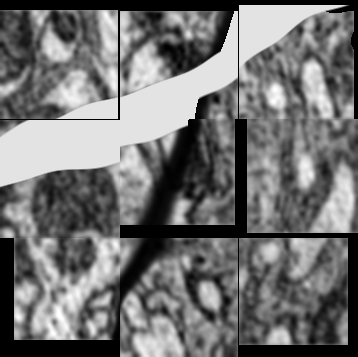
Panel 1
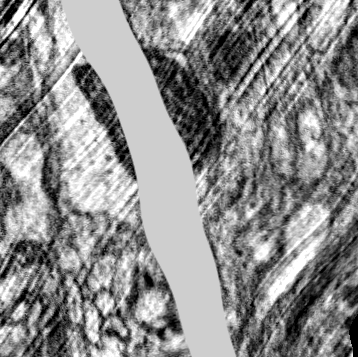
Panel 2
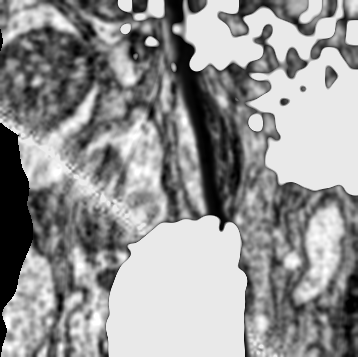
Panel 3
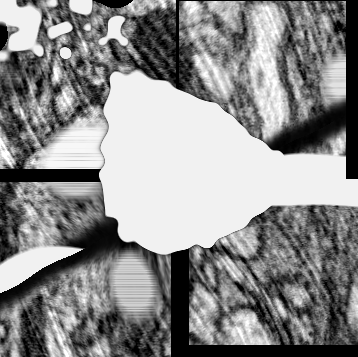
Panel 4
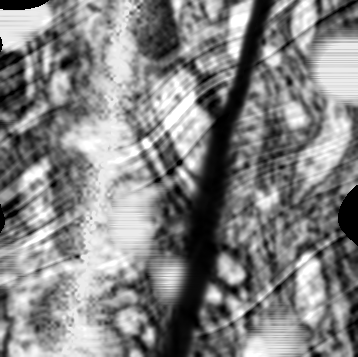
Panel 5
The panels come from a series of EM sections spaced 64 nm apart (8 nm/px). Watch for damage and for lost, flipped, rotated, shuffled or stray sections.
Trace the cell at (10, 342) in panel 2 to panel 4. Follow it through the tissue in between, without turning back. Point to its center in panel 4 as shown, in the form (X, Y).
(102, 356)

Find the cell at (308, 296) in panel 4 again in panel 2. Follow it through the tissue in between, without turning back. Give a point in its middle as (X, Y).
(155, 303)

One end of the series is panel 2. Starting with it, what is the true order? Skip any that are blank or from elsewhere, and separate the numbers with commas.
2, 3, 1, 5, 4

